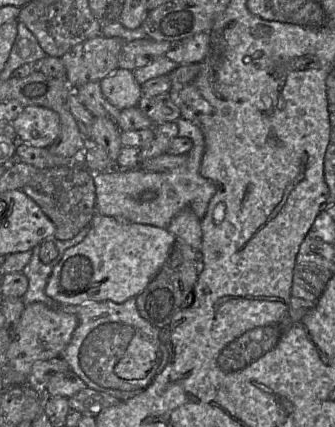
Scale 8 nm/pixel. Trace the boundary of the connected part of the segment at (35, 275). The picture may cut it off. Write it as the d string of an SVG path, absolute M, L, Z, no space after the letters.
M33 248L32 252L29 263L22 271L29 280L22 301L26 305L41 302L59 312L77 317L78 326L60 356L68 363L70 371L78 375L91 390L114 389L133 392L133 396L144 391L170 361L170 349L162 335L164 326L154 325L144 319L138 311L135 298L123 302L88 302L82 305L55 302L45 292L47 280L55 265L45 265L40 259L38 248Z

